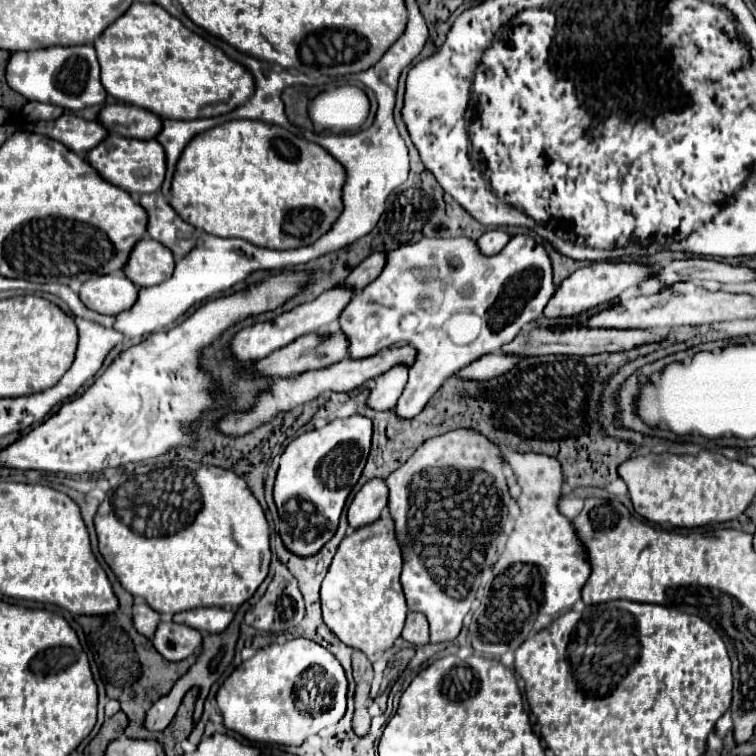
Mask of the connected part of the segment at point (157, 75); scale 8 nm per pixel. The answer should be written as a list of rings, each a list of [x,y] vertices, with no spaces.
[[[156,3],[132,5],[116,23],[112,23],[96,41],[94,41],[98,61],[102,67],[102,85],[104,89],[124,101],[138,107],[144,107],[162,119],[200,119],[200,117],[218,117],[238,109],[254,93],[252,73],[232,61],[220,47],[212,45],[198,33],[190,31],[176,17]]]

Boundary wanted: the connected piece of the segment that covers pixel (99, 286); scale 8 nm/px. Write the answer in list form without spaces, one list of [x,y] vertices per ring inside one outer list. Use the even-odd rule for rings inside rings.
[[[124,275],[96,277],[82,285],[80,299],[92,311],[118,315],[138,301],[138,287]]]

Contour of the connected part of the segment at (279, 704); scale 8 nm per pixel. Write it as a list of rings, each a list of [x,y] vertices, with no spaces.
[[[292,639],[292,641],[286,641],[284,645],[274,643],[266,649],[260,649],[252,659],[244,661],[238,669],[234,669],[234,673],[220,687],[216,701],[224,717],[224,725],[240,733],[242,737],[254,743],[302,745],[310,735],[316,735],[330,725],[336,725],[344,717],[346,693],[348,693],[348,681],[340,661],[314,641]]]

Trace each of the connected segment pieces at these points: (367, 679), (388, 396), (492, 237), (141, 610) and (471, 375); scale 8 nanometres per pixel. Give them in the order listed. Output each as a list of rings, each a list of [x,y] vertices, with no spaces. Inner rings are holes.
[[[354,651],[352,667],[354,667],[354,679],[356,679],[354,699],[370,699],[370,685],[372,685],[372,677],[374,677],[370,659],[362,651]]]
[[[396,365],[396,369],[390,369],[388,373],[376,377],[368,397],[368,405],[378,411],[392,409],[404,391],[406,379],[408,379],[408,369],[404,369],[404,365]]]
[[[488,231],[488,233],[484,233],[484,235],[476,241],[476,245],[478,245],[480,253],[484,253],[486,257],[492,257],[492,255],[500,253],[502,247],[504,247],[508,241],[510,241],[510,235],[508,235],[506,231]]]
[[[134,599],[132,619],[134,619],[136,631],[142,633],[144,637],[152,639],[152,633],[154,633],[156,625],[160,623],[160,613],[156,613],[154,609],[150,609],[150,605],[144,599]]]
[[[484,355],[478,361],[470,363],[468,367],[460,369],[456,375],[464,377],[464,379],[490,379],[496,375],[502,375],[506,371],[510,371],[516,365],[516,357],[512,355]]]

